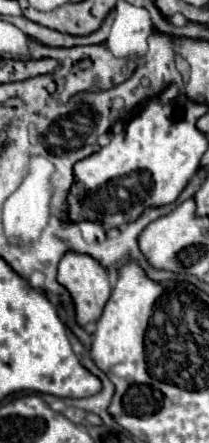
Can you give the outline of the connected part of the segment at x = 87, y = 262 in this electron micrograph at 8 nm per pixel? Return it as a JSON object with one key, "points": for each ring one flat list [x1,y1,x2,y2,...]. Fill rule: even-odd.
{"points":[[66,253,58,265,58,283,70,293,80,327,100,319,110,299,110,285,108,271,102,269,98,261,88,255]]}

